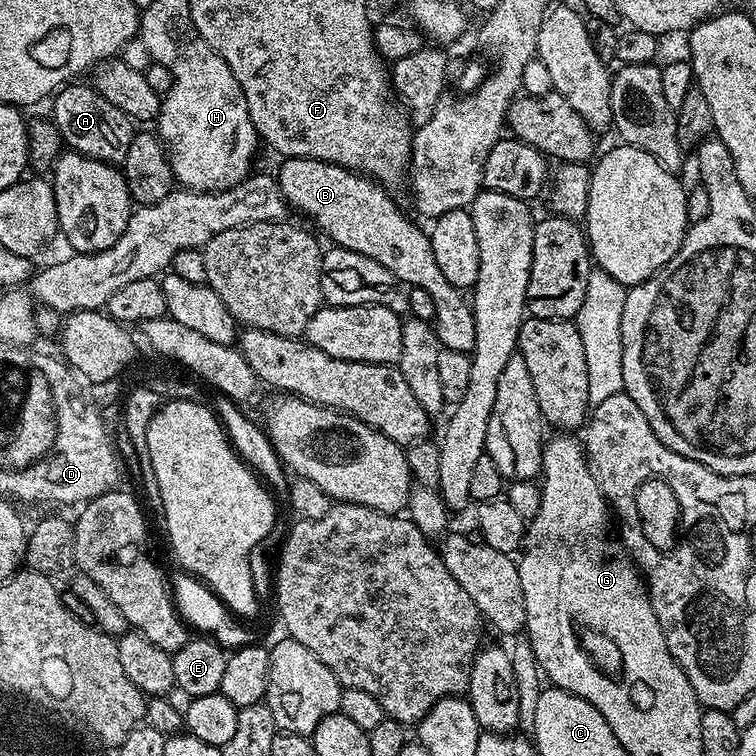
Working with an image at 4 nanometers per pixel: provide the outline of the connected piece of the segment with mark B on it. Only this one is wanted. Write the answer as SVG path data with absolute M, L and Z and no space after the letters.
M289 156L279 162L276 181L295 211L297 208L305 212L332 239L335 247L354 250L354 254L366 254L366 258L374 258L374 262L386 266L397 281L427 290L434 301L434 329L440 348L472 353L474 314L469 297L461 289L450 286L442 270L438 270L431 235L408 220L407 214L392 201L387 187L361 173L314 158Z

